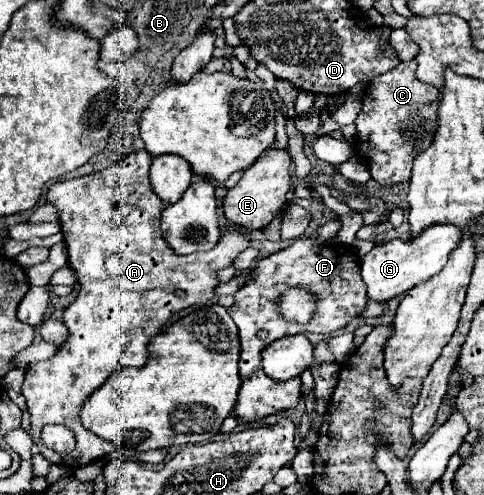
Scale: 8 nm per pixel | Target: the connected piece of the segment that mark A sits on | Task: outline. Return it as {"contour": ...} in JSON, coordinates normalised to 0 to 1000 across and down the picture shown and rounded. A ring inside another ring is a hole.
{"contour":[[[285,305],[256,317],[256,325],[248,325],[244,333],[223,337],[207,349],[112,370],[95,390],[95,406],[107,410],[124,430],[124,463],[140,503],[140,535],[157,552],[165,588],[132,628],[132,653],[145,657],[145,685],[124,705],[124,713],[112,717],[107,725],[74,729],[62,741],[54,741],[45,798],[54,802],[58,830],[62,830],[70,895],[87,907],[87,919],[103,935],[132,939],[140,947],[161,947],[182,939],[182,927],[198,931],[198,907],[182,899],[182,867],[174,867],[165,855],[169,814],[240,745],[256,737],[298,737],[306,729],[310,681],[326,677],[360,632],[393,616],[426,616],[442,600],[442,584],[455,576],[455,564],[446,556],[450,543],[479,535],[488,515],[508,499],[517,499],[517,487],[500,467],[471,463],[455,479],[455,491],[426,511],[380,515],[380,519],[355,515],[355,507],[347,507],[347,495],[335,487],[331,475],[331,430],[339,410],[322,398],[306,366],[310,329],[314,317],[302,305]],[[364,588],[380,588],[380,596],[372,600]],[[95,855],[136,859],[157,883],[157,907],[136,919],[99,907],[83,883],[87,863]]]}

